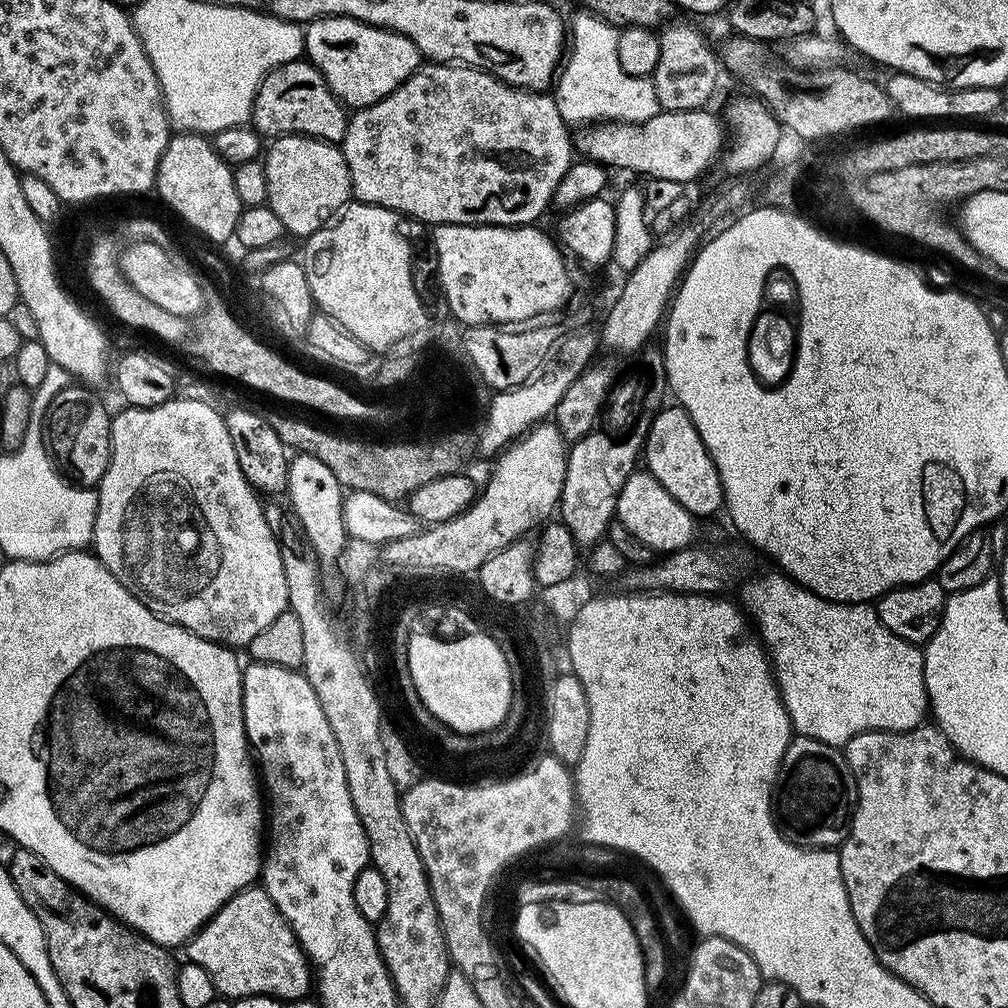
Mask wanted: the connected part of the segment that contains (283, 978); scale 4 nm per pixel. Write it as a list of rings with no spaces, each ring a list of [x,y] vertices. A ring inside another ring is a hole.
[[[262,886],[243,888],[234,894],[189,938],[186,951],[187,963],[202,966],[217,993],[231,1001],[250,995],[272,996],[281,1002],[302,1000],[314,984],[307,954]]]

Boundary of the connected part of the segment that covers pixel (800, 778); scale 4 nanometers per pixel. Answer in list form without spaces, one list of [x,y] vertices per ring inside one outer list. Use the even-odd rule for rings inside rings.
[[[802,735],[788,743],[772,787],[772,818],[791,844],[821,850],[843,844],[855,803],[856,780],[839,747]]]

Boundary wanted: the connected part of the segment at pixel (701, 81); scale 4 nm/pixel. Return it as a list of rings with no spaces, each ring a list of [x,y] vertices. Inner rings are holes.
[[[669,22],[663,25],[659,33],[660,45],[658,46],[658,66],[650,77],[654,91],[658,96],[661,109],[665,112],[689,112],[695,108],[703,109],[704,104],[716,92],[716,83],[722,76],[722,60],[714,49],[708,45],[708,40],[692,24],[676,24]]]

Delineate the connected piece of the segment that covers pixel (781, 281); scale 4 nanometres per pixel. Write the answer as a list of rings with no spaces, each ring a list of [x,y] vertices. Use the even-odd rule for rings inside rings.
[[[788,264],[774,266],[772,272],[764,272],[764,280],[760,280],[760,292],[766,294],[762,308],[756,308],[756,316],[752,316],[752,336],[756,341],[752,344],[752,358],[745,358],[748,372],[760,380],[760,372],[772,372],[772,376],[785,376],[787,372],[800,372],[800,340],[798,330],[804,328],[804,300],[800,300],[800,292],[796,288],[796,272],[788,268]],[[764,324],[780,324],[780,328],[764,328]],[[771,356],[788,356],[788,360],[768,360]]]

